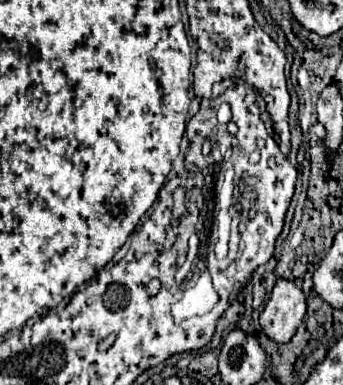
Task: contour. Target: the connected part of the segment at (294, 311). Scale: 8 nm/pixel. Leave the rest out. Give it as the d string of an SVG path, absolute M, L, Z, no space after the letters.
M278 278L270 302L266 304L260 324L268 338L274 342L288 342L303 320L307 309L307 296L293 282Z

